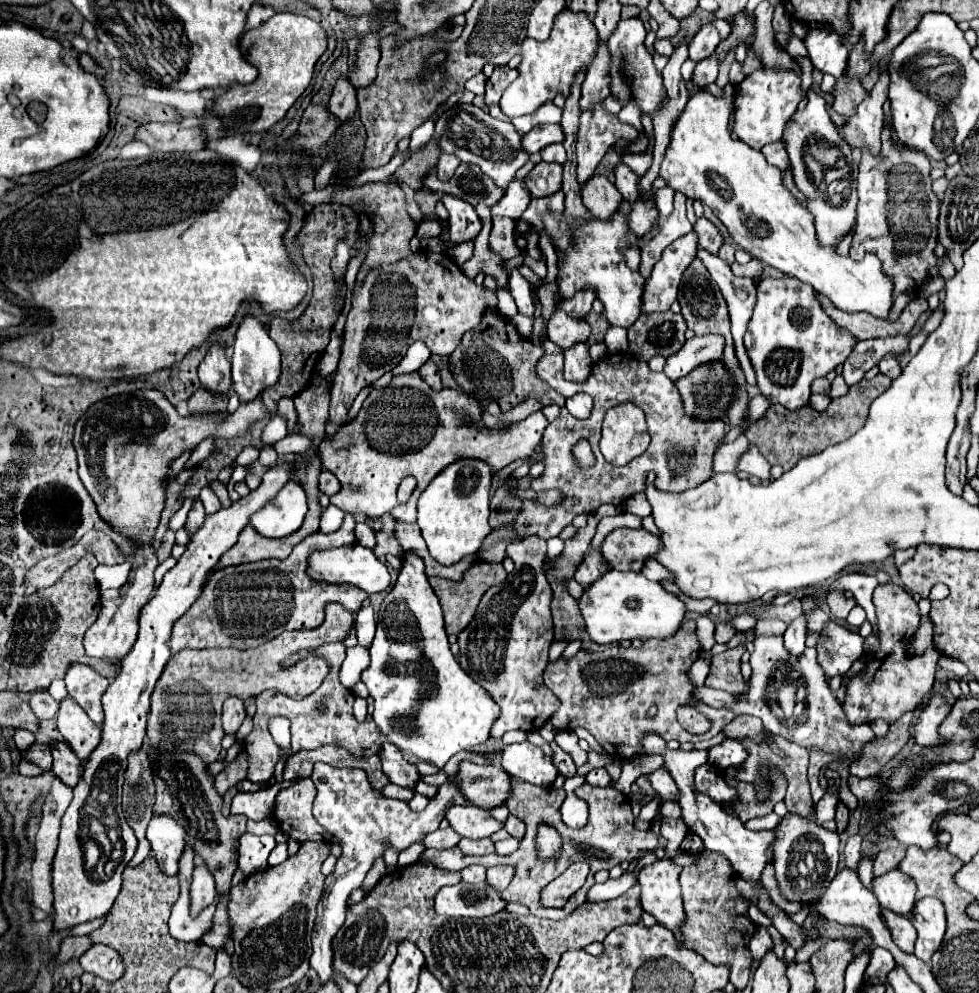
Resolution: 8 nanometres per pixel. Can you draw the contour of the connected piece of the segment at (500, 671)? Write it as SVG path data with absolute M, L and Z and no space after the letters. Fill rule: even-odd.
M527 536L523 542L513 542L513 544L509 544L509 546L507 546L507 556L515 562L515 570L513 570L511 574L507 574L507 578L505 578L499 586L493 586L493 588L489 588L489 590L483 594L483 598L481 598L481 602L479 602L479 608L477 608L477 614L473 616L473 620L469 622L469 626L457 634L457 644L459 644L459 648L461 648L461 652L459 652L459 664L461 664L461 668L463 668L475 682L479 682L479 686L483 686L483 688L491 694L491 698L499 704L499 708L501 708L499 718L497 718L495 724L491 726L491 738L495 738L495 740L501 738L501 736L503 736L505 732L509 732L509 730L525 730L525 732L541 730L541 726L543 726L543 724L551 718L551 714L561 706L561 702L555 698L555 694L551 694L551 690L549 690L547 686L543 686L543 670L545 670L545 666L547 666L547 662L549 662L549 646L551 646L551 642L553 642L553 618L551 618L551 608L549 608L549 604L551 604L551 586L549 586L549 582L547 582L547 578L545 578L545 574L543 574L543 570L541 570L543 562L545 562L545 550L547 550L547 544L545 544L545 540L539 538L539 536Z

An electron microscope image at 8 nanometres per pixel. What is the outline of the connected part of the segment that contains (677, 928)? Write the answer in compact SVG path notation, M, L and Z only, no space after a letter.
M657 860L641 870L639 886L643 910L655 916L661 926L671 930L677 946L683 948L681 924L685 922L685 908L681 900L679 874L681 866L675 866L671 860Z

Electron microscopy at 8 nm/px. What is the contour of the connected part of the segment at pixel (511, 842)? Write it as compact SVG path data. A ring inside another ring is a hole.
M510 836L508 839L495 843L496 851L501 855L507 855L519 848L519 840Z

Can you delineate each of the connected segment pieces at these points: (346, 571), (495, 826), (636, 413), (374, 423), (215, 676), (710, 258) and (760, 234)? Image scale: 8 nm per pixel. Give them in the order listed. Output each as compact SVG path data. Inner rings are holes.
M331 548L331 550L315 550L307 558L307 574L311 580L327 582L327 584L353 584L363 588L367 594L383 592L391 586L391 576L387 566L369 550L369 548Z
M473 804L451 806L451 810L447 810L447 820L451 828L457 830L457 834L461 834L463 838L471 838L471 840L489 838L491 834L499 832L505 826L503 822L495 820L489 814L489 810L483 810Z
M627 402L606 412L599 446L607 462L613 466L625 466L641 456L649 443L645 414L639 406Z
M419 372L393 376L387 386L375 388L369 392L357 418L351 420L349 424L345 424L343 430L339 430L339 434L335 434L335 440L331 440L331 442L323 440L319 446L319 456L321 456L323 468L333 472L343 486L341 492L331 498L331 504L341 508L343 512L351 512L351 514L363 512L367 516L379 518L385 512L389 512L399 522L415 522L419 494L449 464L465 460L465 458L475 458L475 460L487 462L491 472L497 474L511 462L529 458L533 454L533 448L541 442L543 430L547 426L547 418L541 412L535 412L509 428L493 430L493 428L483 426L481 412L483 412L481 404L471 394L465 394L461 388L443 386L441 390L433 390L419 376ZM405 476L413 476L417 480L417 490L413 492L411 500L407 504L399 504L397 486Z
M327 606L325 622L313 630L283 632L271 642L251 650L209 648L209 650L181 650L165 666L155 692L151 696L151 712L147 724L147 736L151 746L183 746L183 750L199 750L205 762L215 762L221 752L221 706L229 696L237 696L243 702L269 688L275 688L295 700L301 700L315 692L315 688L327 676L327 662L323 658L305 658L295 666L283 670L279 662L299 650L313 650L319 644L341 642L353 624L353 616L343 606Z
M699 250L699 258L705 262L707 270L711 272L713 280L721 288L731 316L731 332L735 340L735 352L741 362L741 368L747 376L747 384L755 386L755 372L747 358L745 346L743 346L743 334L747 330L747 322L751 318L751 306L755 306L755 284L751 278L739 278L731 272L731 268L713 254L707 254L705 250Z
M729 84L723 88L721 98L715 98L707 90L703 90L703 94L691 94L673 128L671 144L661 164L661 178L687 198L705 202L727 226L735 244L753 258L811 284L839 310L869 312L879 320L889 320L895 284L891 276L883 274L881 260L875 254L853 260L837 254L837 244L821 246L817 242L815 218L807 206L783 186L783 172L767 164L761 152L745 142L733 140L727 132L727 122L733 114L733 98L733 86Z

